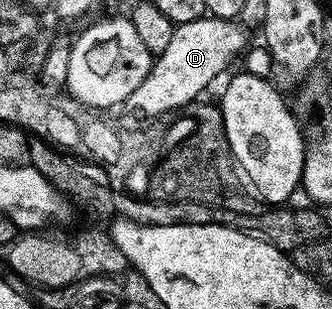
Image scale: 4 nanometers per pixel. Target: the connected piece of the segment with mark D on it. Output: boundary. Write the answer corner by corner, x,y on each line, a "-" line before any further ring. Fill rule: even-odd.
206,17
176,24
167,49
154,58
153,68
147,73
143,85
125,99
123,110
129,115
138,115
143,119
141,121
150,121
168,110
180,112
190,102
189,107
202,98
200,95
224,73
225,67
232,65
233,58
237,54
238,58
250,46
249,35
237,19

